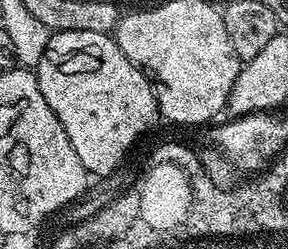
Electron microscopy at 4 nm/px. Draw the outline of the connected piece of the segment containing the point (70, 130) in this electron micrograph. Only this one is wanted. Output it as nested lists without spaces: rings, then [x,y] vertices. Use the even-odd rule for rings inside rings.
[[[55,31],[34,73],[89,175],[104,178],[114,173],[128,149],[149,133],[148,123],[158,120],[160,104],[148,75],[118,48],[115,37],[102,32]]]

